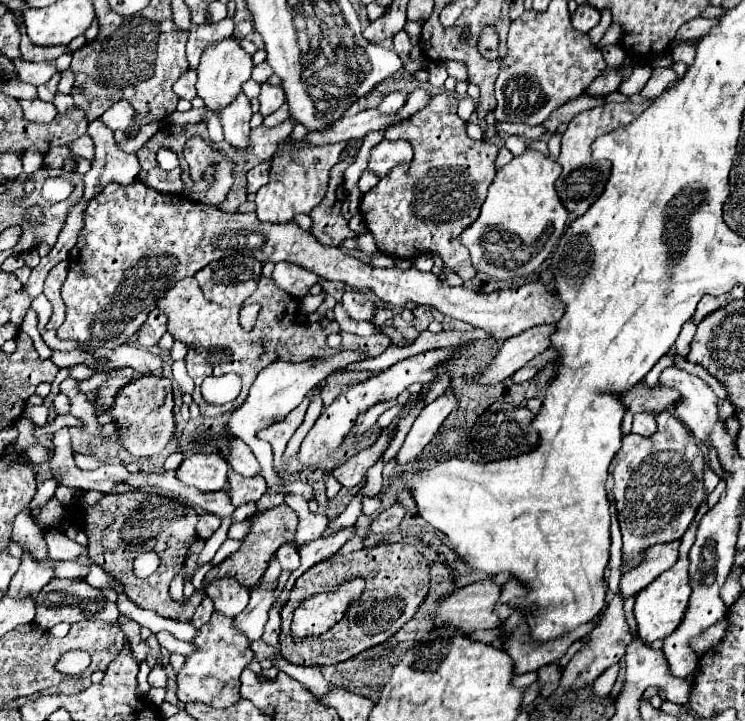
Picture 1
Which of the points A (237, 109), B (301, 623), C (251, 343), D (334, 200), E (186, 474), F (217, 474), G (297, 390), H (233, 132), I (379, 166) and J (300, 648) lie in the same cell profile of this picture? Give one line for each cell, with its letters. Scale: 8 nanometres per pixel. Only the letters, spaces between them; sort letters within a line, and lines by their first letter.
A H
B
C
D
E F
G
I
J

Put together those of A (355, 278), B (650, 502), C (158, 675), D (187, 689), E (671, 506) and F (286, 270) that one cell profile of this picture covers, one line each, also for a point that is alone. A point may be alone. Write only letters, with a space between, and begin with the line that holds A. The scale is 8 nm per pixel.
A
B E
C
D
F

